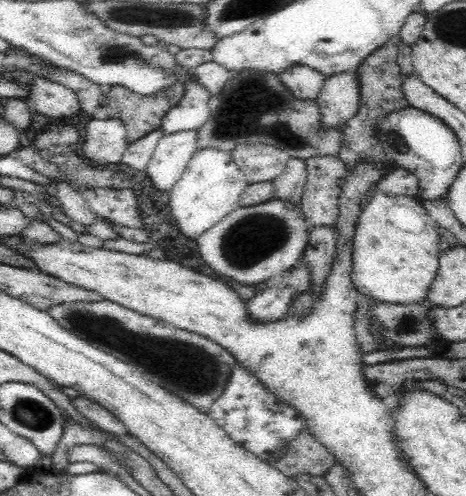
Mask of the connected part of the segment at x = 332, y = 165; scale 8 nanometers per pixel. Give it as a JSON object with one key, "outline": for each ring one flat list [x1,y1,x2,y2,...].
{"outline":[[311,157,305,161,307,181,301,207,308,229,315,226,334,227,339,215,342,182,348,174,339,157]]}

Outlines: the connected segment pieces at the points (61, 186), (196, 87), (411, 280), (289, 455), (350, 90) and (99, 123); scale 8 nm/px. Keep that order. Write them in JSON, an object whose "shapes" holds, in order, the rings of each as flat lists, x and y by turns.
{"shapes":[[[60,181,55,187,58,190,55,197,60,202,60,210,72,222,78,222,86,227,99,221,98,215,90,209,88,202,78,191,72,189,68,182]],[[192,81,183,84,182,98,161,120,163,136,180,133,182,130,198,130,210,116,211,94,206,87]],[[379,191,374,194,367,206,360,210,352,242,351,278,356,290,365,294,366,298,390,304,425,304,428,288,439,270,439,234,435,226,435,220,422,207,418,197,390,197]],[[305,428,290,442,287,451,275,462,274,467,293,478,298,474,324,476,335,458]],[[345,72,325,77,322,90,315,98,322,118,323,130,345,127,345,122,352,118,360,106,360,83,356,72]],[[114,117,94,119,86,124,86,140,81,155,99,165,118,164,127,150,127,129,122,120]]]}

